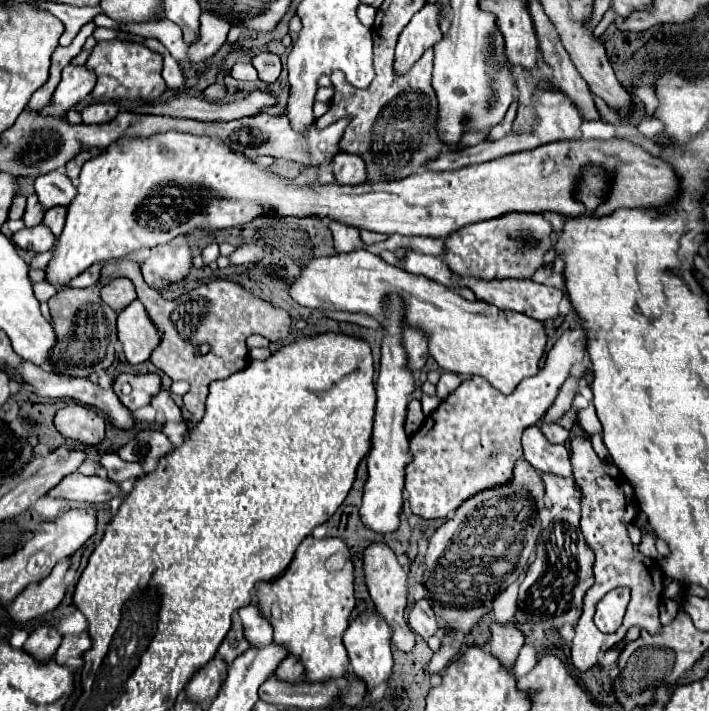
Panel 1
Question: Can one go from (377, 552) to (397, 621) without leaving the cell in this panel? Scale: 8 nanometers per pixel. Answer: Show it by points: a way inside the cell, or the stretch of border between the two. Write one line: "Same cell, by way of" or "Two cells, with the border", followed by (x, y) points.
Same cell, by way of (390, 561), (399, 615)

